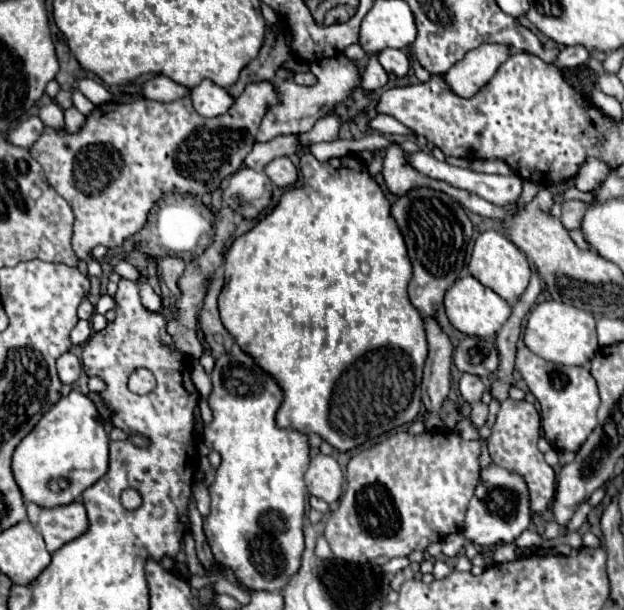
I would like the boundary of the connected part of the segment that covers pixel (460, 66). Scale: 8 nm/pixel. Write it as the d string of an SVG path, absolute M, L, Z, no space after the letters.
M482 44L470 50L446 74L446 82L454 94L470 98L496 74L498 66L510 58L510 48L502 44Z

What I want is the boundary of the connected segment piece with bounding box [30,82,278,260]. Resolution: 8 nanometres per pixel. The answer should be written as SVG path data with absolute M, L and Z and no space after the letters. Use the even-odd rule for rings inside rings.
M256 82L246 86L244 94L234 100L232 108L226 114L216 118L200 116L192 108L190 98L178 98L170 104L142 98L128 104L108 102L98 106L86 118L78 134L46 128L44 134L38 138L38 142L32 146L30 154L34 154L34 160L44 168L48 184L70 204L76 216L74 234L72 234L72 248L76 256L80 260L88 260L92 248L98 244L106 248L122 246L126 238L134 236L146 224L150 208L166 192L184 192L194 196L200 196L204 192L214 192L226 176L234 174L242 166L242 160L252 150L254 134L258 130L260 120L264 118L266 110L274 104L278 104L276 86L272 82ZM104 144L106 144L106 150L114 148L120 156L110 156L108 152L106 154L108 158L106 158Z

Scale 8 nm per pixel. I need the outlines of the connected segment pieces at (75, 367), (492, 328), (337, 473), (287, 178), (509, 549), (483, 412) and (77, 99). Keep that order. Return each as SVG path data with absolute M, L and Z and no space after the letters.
M72 352L62 354L58 358L58 364L56 366L58 366L58 374L60 374L62 384L74 384L80 378L82 364L80 364L80 360Z
M464 276L450 286L450 290L444 296L444 306L446 306L446 316L458 328L462 334L468 336L478 336L478 338L488 338L494 336L502 324L510 318L510 306L506 300L502 300L496 292L490 288L482 286L474 276Z
M318 454L316 458L310 460L310 468L304 474L304 482L312 496L318 496L324 502L332 504L340 498L342 492L342 482L344 482L342 468L336 462L336 458Z
M282 156L282 158L274 158L266 168L264 168L266 176L270 176L270 180L274 180L276 186L280 188L286 188L286 186L292 186L298 178L298 170L296 166L290 162L288 156Z
M502 544L494 548L494 560L496 562L510 562L514 560L514 544Z
M474 402L472 404L472 412L468 416L468 420L472 422L472 426L476 430L480 430L484 424L486 424L486 418L488 418L488 406L482 404L482 402Z
M77 89L72 91L72 100L75 107L86 117L95 109L95 105Z

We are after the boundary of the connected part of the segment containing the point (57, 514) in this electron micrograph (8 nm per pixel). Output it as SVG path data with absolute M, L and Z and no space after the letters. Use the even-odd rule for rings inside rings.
M82 502L56 506L50 510L28 504L28 520L42 534L48 552L58 550L88 528L88 518Z

